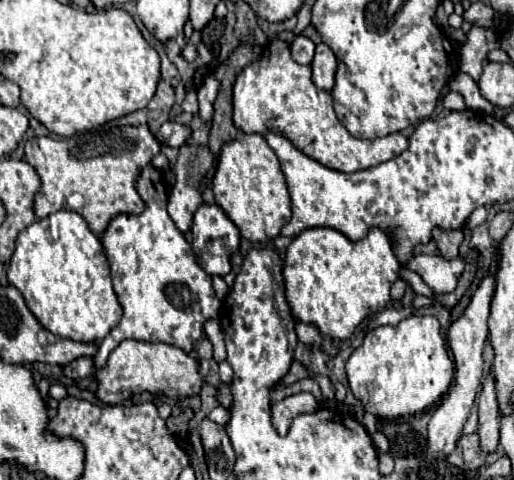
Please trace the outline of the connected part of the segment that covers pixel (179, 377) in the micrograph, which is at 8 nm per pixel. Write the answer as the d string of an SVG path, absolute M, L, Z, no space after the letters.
M124 340L118 348L114 348L110 352L108 364L102 370L94 370L92 358L78 358L64 368L64 374L72 380L86 378L92 372L96 374L96 380L98 380L96 396L104 404L122 404L122 400L126 400L128 396L142 392L142 390L148 390L152 394L164 392L166 398L184 400L190 396L198 396L202 390L202 384L204 384L204 376L200 374L200 364L192 356L182 352L180 348L162 344L162 342L152 344L152 342Z

